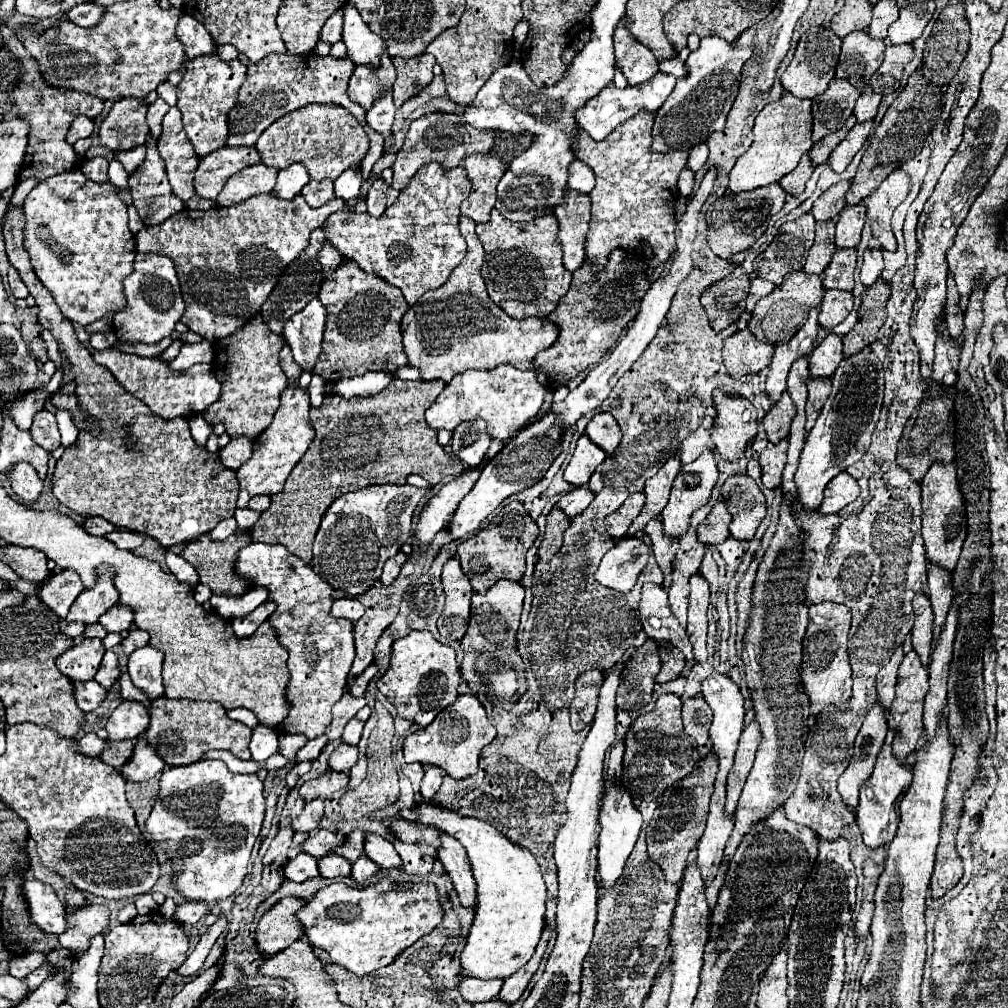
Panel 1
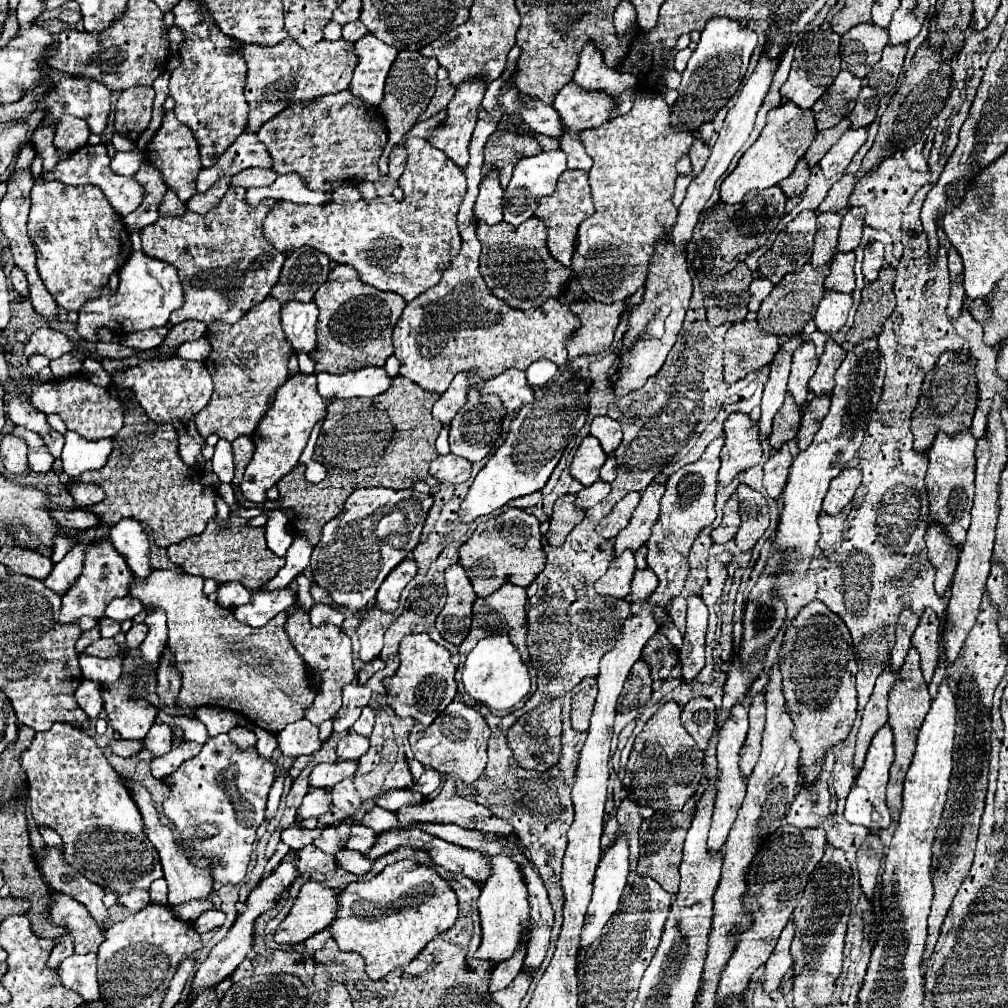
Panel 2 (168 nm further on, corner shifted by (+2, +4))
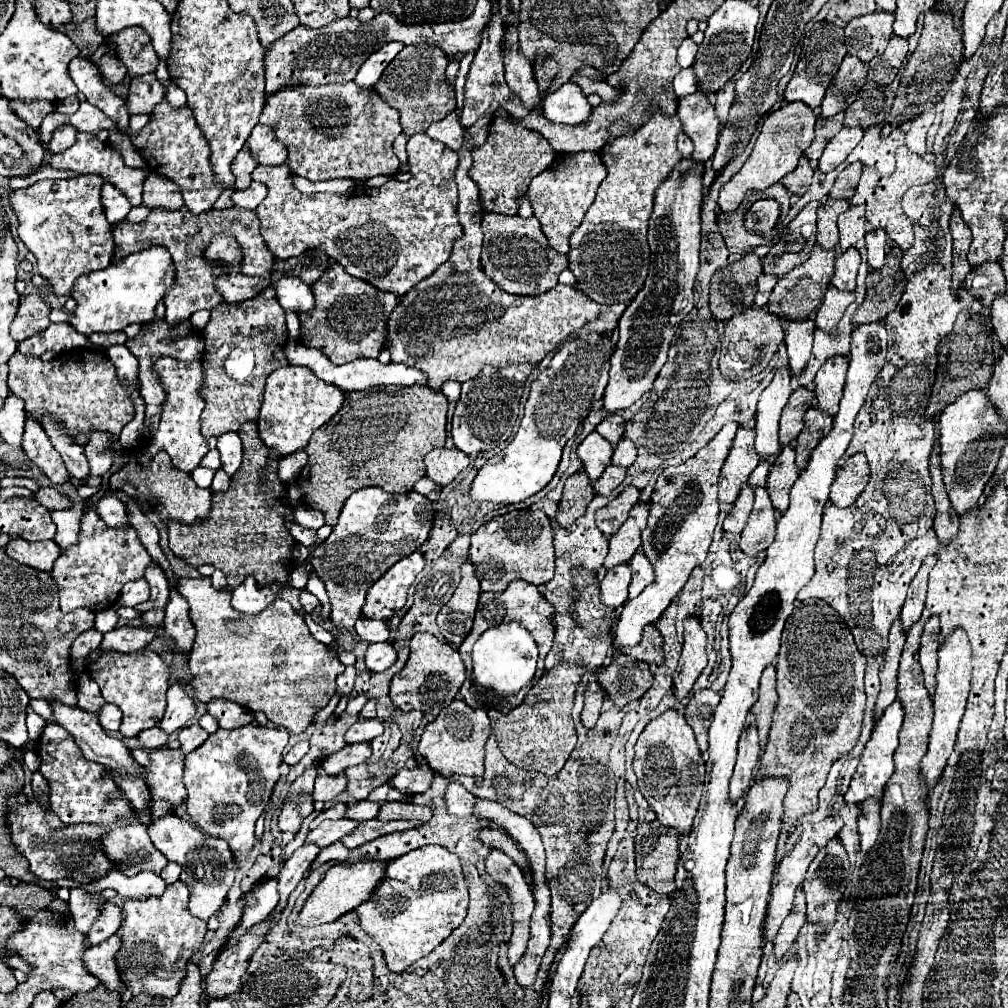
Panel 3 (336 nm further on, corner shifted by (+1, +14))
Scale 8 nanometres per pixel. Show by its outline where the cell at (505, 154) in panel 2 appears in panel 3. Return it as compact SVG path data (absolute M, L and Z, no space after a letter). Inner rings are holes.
M492 118L488 140L472 150L474 166L470 168L470 178L480 188L480 202L484 212L514 216L518 212L518 200L526 194L530 180L544 172L554 162L554 156L554 148L542 134L528 130L512 118Z

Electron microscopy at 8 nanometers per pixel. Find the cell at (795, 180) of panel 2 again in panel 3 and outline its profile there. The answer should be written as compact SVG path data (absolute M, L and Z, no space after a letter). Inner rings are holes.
M802 156L802 160L798 162L798 168L794 172L790 172L788 176L782 178L782 184L792 192L792 194L806 194L810 182L812 182L812 168L810 168L810 162L806 156Z

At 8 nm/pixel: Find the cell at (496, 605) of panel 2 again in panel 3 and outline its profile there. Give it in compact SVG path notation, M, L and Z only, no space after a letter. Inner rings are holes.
M516 580L512 582L504 592L482 592L480 596L480 604L478 604L478 610L476 610L476 618L474 618L474 628L472 632L466 636L466 640L460 644L460 652L472 652L472 646L474 646L474 640L478 640L478 636L482 632L486 632L488 628L492 626L498 626L502 622L522 622L530 632L532 636L536 638L536 644L540 648L540 654L548 654L550 646L552 646L552 640L554 640L554 630L556 630L556 622L554 622L554 608L552 604L538 592L538 588L534 584L528 584L528 582L522 582L522 580Z

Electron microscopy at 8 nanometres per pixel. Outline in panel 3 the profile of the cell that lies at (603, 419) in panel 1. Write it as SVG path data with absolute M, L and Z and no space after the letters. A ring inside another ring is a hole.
M612 414L612 416L606 416L598 428L596 428L612 446L616 446L620 440L622 440L622 434L624 434L624 420L620 414Z

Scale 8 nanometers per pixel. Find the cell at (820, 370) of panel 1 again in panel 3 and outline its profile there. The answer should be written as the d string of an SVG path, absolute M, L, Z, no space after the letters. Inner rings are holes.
M834 356L830 358L824 366L822 372L816 374L816 408L826 412L828 416L836 416L838 404L842 398L842 386L846 384L846 370L848 370L848 360L844 356Z

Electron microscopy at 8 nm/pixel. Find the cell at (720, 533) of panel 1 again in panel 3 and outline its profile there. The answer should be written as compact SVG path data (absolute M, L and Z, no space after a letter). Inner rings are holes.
M746 484L742 488L736 504L732 506L730 514L724 520L724 530L726 532L742 532L748 522L748 514L752 512L752 504L754 504L754 488Z

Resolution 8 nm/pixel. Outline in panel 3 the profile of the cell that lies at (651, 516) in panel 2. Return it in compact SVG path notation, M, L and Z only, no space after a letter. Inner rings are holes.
M636 504L630 512L630 518L622 524L622 528L616 534L612 534L610 550L604 560L606 570L628 562L636 554L640 546L640 534L646 528L648 510L650 510L650 504Z

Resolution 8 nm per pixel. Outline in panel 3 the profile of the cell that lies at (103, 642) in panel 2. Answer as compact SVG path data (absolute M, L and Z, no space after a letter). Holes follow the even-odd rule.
M114 628L104 634L102 646L104 650L118 650L118 652L136 652L144 646L148 646L156 638L154 628Z

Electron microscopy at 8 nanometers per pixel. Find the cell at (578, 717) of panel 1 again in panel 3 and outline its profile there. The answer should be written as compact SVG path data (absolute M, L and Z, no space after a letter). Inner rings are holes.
M590 682L584 692L584 710L582 710L582 724L588 730L594 728L602 710L602 702L604 702L604 690L600 688L598 682Z

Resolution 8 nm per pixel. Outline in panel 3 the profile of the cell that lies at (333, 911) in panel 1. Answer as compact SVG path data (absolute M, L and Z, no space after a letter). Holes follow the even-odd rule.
M422 846L396 860L390 860L386 868L386 878L372 892L372 898L360 904L354 912L358 914L360 926L382 946L386 966L392 972L402 972L420 958L428 956L438 944L442 944L454 928L462 924L468 910L468 884L462 874L460 858L442 846Z

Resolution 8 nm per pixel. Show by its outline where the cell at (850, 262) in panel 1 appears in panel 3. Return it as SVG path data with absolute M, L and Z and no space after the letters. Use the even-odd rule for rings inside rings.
M850 248L842 252L836 258L836 274L832 278L832 286L838 290L852 292L856 288L856 274L860 266L860 254L856 248Z

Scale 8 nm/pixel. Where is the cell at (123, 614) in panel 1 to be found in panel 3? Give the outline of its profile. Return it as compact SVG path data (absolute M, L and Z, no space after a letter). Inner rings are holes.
M140 578L140 580L134 580L134 582L124 584L118 602L122 606L136 606L140 602L146 602L148 598L150 598L150 586L146 584L144 578Z

